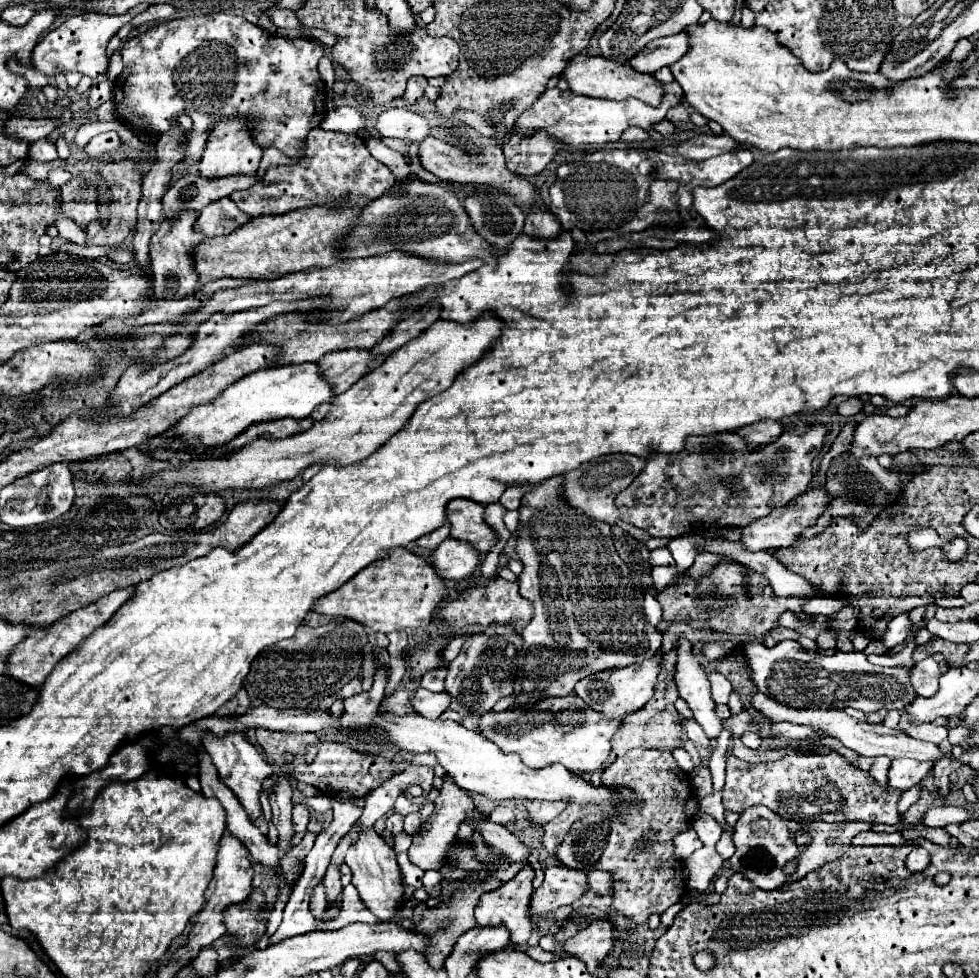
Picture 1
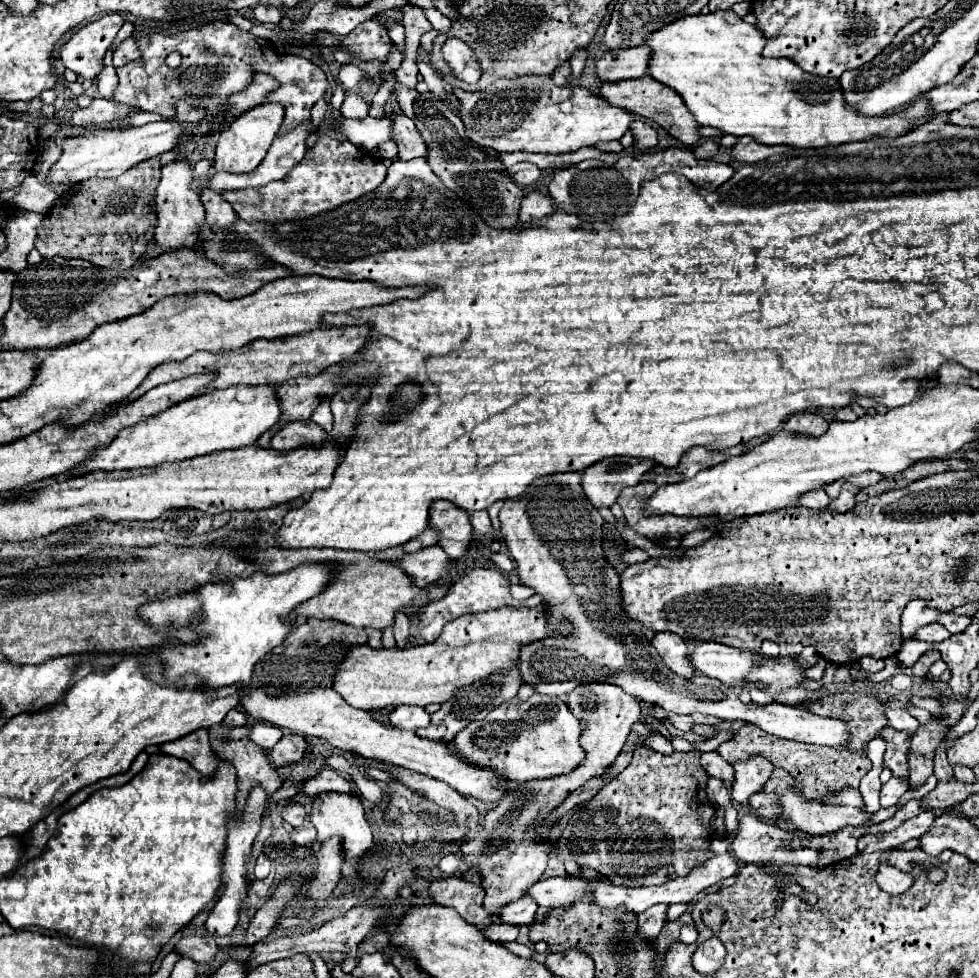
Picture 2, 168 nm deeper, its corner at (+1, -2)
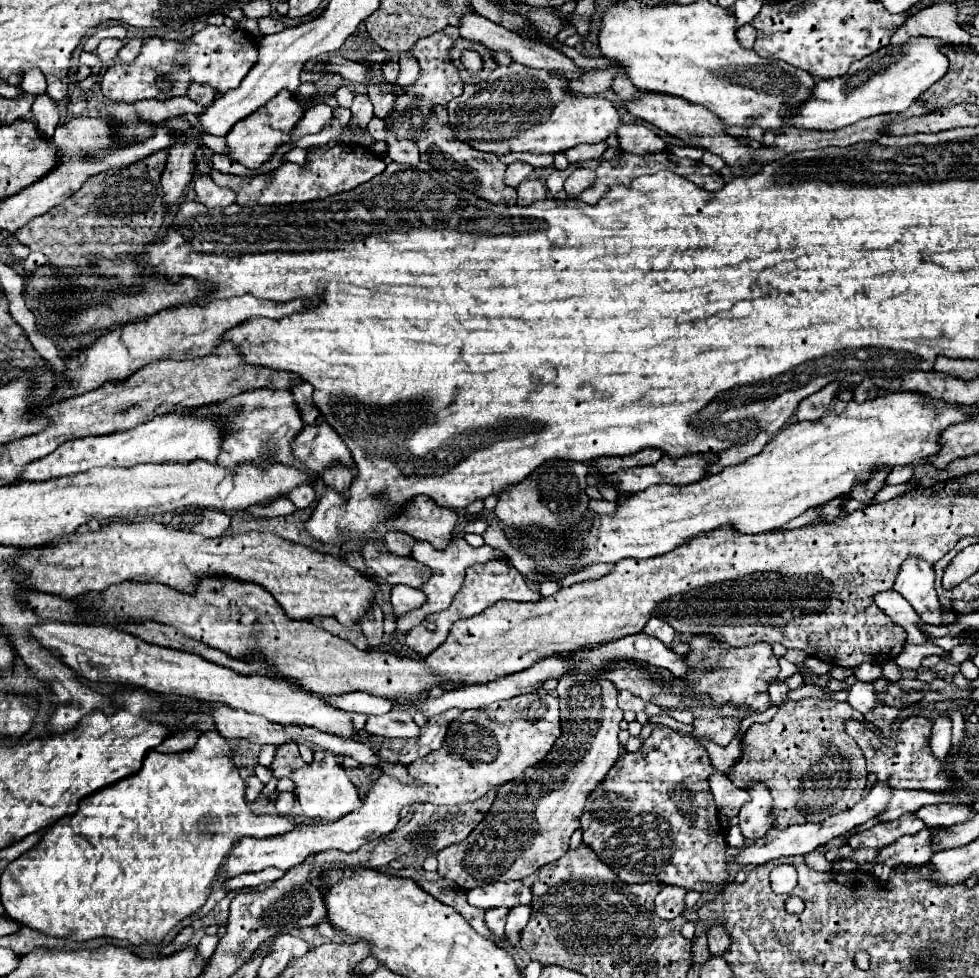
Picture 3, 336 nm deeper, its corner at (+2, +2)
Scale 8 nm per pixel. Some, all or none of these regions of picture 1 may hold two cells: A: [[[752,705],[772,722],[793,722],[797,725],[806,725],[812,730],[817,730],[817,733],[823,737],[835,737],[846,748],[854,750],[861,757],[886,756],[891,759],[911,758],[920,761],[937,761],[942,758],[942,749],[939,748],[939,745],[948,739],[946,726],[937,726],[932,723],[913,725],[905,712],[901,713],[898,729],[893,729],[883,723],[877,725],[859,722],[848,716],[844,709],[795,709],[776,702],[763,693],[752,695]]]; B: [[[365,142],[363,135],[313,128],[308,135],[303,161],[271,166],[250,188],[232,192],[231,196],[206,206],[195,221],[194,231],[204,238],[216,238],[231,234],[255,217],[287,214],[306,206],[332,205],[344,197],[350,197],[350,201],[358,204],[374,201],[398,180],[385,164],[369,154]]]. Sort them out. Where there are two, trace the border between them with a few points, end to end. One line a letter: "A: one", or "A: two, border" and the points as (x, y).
A: two, border (898, 729), (913, 737), (928, 740), (938, 745)
B: two, border (228, 196), (241, 210), (252, 217)

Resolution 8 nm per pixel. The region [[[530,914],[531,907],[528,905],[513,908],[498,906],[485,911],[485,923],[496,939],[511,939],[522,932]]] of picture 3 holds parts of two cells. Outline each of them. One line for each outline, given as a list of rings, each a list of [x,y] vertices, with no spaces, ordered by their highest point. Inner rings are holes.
[[[528,905],[514,906],[506,919],[504,925],[504,935],[511,939],[522,932],[523,927],[527,924],[531,914],[531,907]]]
[[[498,906],[491,908],[489,911],[485,911],[485,923],[489,928],[492,935],[498,940],[506,939],[504,935],[504,925],[506,925],[506,919],[512,908]]]

